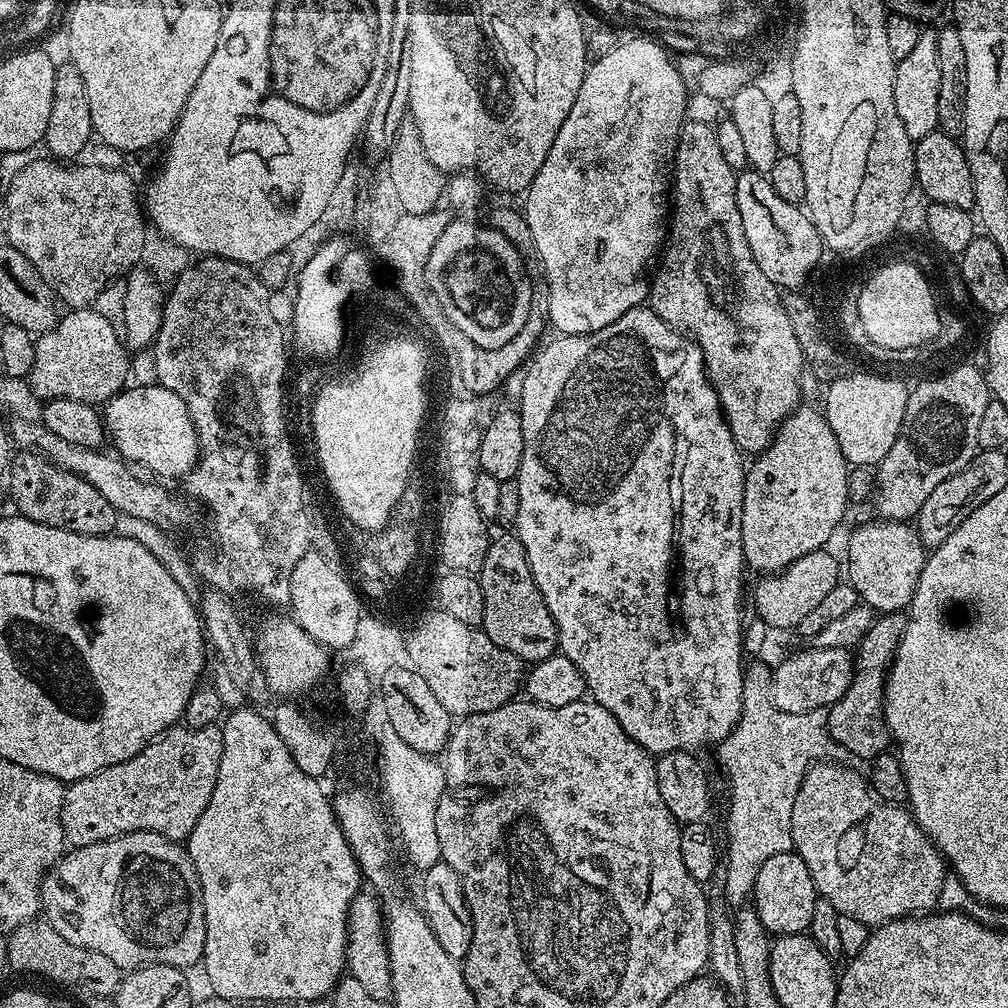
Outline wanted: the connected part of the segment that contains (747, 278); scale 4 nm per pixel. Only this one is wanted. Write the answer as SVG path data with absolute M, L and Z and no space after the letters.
M688 120L676 139L670 231L662 252L664 261L656 272L656 281L650 284L650 307L673 328L686 330L687 335L700 345L704 369L716 387L736 447L744 454L759 454L771 444L780 423L801 403L800 371L804 372L806 365L781 289L758 270L750 242L746 242L742 214L738 214L736 178L737 173L724 159L722 147L718 146L716 128Z

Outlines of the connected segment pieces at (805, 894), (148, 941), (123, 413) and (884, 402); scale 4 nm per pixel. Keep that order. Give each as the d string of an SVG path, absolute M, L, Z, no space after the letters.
M793 850L774 854L774 858L762 862L762 870L758 870L751 899L754 901L756 913L765 932L779 938L798 936L811 929L818 893L814 886L814 878L810 878L810 870L806 862L802 862L800 855Z
M132 832L128 836L115 836L112 840L103 840L90 846L72 848L56 861L55 866L48 869L40 882L40 906L46 923L66 942L74 942L74 946L82 946L86 950L98 950L98 954L106 954L110 962L114 962L121 970L143 968L146 964L169 964L181 970L188 970L191 964L199 965L204 959L204 943L206 942L206 914L202 906L202 890L200 879L194 870L194 862L187 851L177 841L167 840L162 834L153 832Z
M159 382L145 388L132 386L120 391L103 405L102 419L107 435L116 443L115 451L125 461L146 462L146 465L150 466L150 469L154 470L160 478L164 476L184 478L196 467L196 462L200 458L200 437L196 434L196 426L190 416L190 410L186 402L182 402L182 398L174 394L174 390L163 388Z
M857 370L829 383L826 390L822 411L849 465L879 465L880 460L890 454L890 446L894 446L898 434L904 429L909 389L904 388L900 380Z

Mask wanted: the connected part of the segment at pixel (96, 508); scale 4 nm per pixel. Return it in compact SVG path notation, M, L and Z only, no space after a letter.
M20 450L11 457L6 473L8 488L12 491L12 500L16 503L15 511L25 516L27 520L33 520L39 524L45 524L51 528L61 528L67 532L77 532L83 536L106 536L116 531L117 510L94 490L94 486L86 478L78 474L59 468L51 460L45 458L35 450Z

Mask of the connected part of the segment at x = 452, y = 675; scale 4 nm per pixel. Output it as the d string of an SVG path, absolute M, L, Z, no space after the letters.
M433 610L427 617L428 620L413 632L406 650L412 659L411 667L426 678L426 686L434 690L438 702L442 702L453 717L463 718L494 710L509 704L521 691L521 660L510 654L510 650L494 646L483 627L466 626L466 622L458 622L458 618L443 610Z

